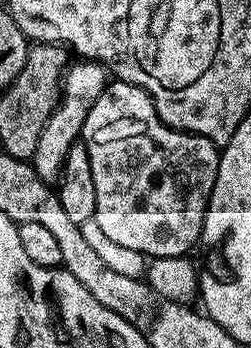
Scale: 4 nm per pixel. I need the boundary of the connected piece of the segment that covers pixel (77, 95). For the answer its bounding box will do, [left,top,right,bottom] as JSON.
[31,61,107,184]

